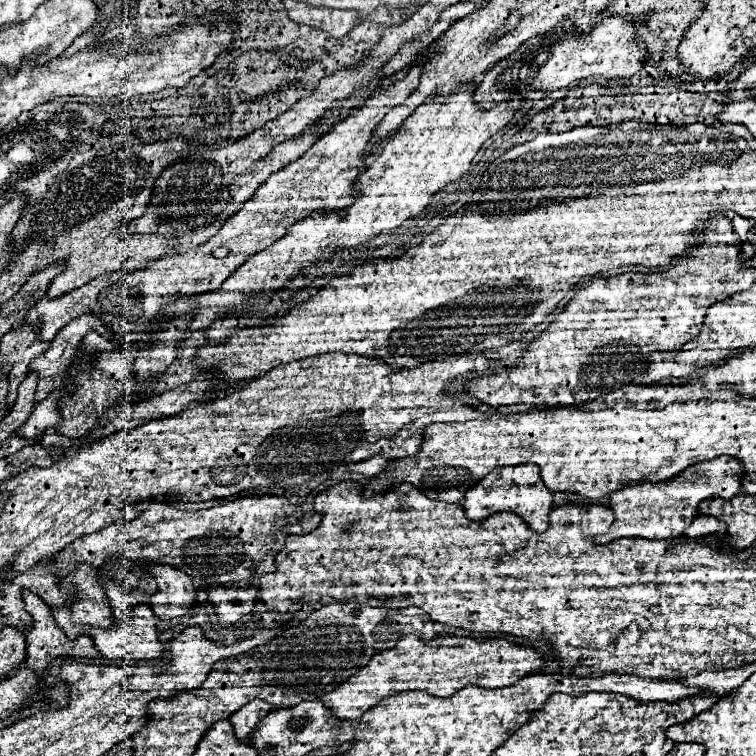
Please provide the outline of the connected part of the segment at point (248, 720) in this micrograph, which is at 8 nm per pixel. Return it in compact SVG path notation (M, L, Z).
M252 700L242 710L234 712L234 716L230 716L230 722L234 724L234 734L240 740L248 740L250 732L256 728L256 724L260 722L260 718L264 718L272 708L274 706L270 706L264 700Z

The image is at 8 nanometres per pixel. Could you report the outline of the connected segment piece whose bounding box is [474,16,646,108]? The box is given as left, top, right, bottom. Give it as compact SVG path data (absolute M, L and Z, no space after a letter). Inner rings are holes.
M606 16L602 18L588 34L574 34L574 28L570 22L560 22L550 34L546 36L536 36L532 40L528 40L526 44L520 46L520 50L512 52L506 60L498 62L492 70L488 70L484 74L484 80L476 86L474 90L474 102L480 106L480 108L494 108L496 104L500 102L506 102L506 100L514 100L514 98L528 98L532 94L552 94L560 88L566 88L568 84L572 82L578 82L582 78L588 78L588 76L602 76L602 78L630 78L632 74L636 74L640 68L642 68L642 62L646 58L646 50L644 48L638 48L634 44L634 34L636 34L636 28L634 28L634 22L632 20L626 20L626 18L616 18L616 16Z

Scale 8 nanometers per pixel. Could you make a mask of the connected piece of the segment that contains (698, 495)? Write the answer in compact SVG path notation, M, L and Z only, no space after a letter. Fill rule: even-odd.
M718 456L710 462L698 462L690 468L686 468L684 472L680 472L678 476L664 480L664 482L640 482L640 484L632 484L626 486L618 492L614 492L610 496L610 508L614 510L616 522L610 526L610 530L602 536L596 536L594 542L596 544L610 544L614 540L620 538L648 538L648 540L674 540L678 536L682 536L682 532L690 526L690 520L694 520L694 516L698 514L698 504L706 498L712 496L720 496L720 498L732 498L740 492L742 488L742 474L744 474L744 464L738 464L738 460L730 458L730 456Z

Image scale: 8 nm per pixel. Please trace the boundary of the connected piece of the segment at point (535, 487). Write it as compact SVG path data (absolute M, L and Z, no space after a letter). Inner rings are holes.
M536 464L494 468L494 472L490 472L472 488L468 488L462 498L462 506L470 520L484 520L494 512L512 510L518 516L522 516L524 522L536 532L544 532L548 528L548 514L552 510L552 504L554 504L552 492L546 488L546 484L542 484L540 469ZM538 510L548 510L548 512L538 512Z

